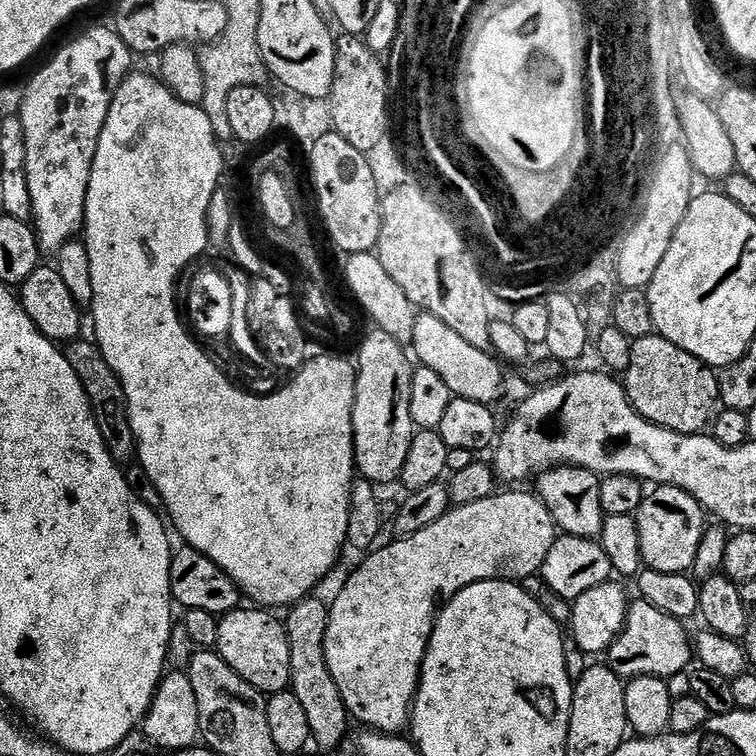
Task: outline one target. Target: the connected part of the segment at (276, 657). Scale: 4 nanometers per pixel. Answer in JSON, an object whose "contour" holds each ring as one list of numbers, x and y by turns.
{"contour":[[241,606,219,617,218,642,215,652,250,686,259,692,271,694,289,691,290,678,290,642,288,630,283,619,275,620,271,611,259,606]]}

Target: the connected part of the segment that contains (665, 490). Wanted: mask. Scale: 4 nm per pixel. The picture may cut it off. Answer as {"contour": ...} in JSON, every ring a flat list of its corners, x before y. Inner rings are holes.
{"contour":[[669,484,653,487,645,495,635,518,644,568,653,568,662,574,687,573,691,569,706,527,706,513,694,497]]}

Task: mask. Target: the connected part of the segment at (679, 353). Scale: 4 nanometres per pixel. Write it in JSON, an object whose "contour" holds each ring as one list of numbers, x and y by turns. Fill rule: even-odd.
{"contour":[[659,334,632,340,630,366,623,373,622,383,628,394,628,401,634,406,634,410,638,410,638,414,642,414,642,418,666,430,674,430,680,436,703,433,720,404,720,381,717,373,694,358,694,354,686,354,686,350,674,346,674,342]]}

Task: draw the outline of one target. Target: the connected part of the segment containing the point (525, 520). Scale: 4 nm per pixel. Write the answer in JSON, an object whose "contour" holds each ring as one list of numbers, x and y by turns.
{"contour":[[520,490,497,491,491,496,482,498,478,502,461,504,448,509,447,514,438,518,430,526,418,530,418,534,410,534,393,539,393,544,377,547,371,554,365,555,364,560,356,568,356,573,345,582,340,588,340,593,333,600,330,600,328,609,328,626,326,628,326,666,330,666,330,674,334,678,334,683,338,686,338,694,342,694,342,702,346,706,349,717,356,720,365,729,374,732,391,732,400,734,409,727,412,715,412,702,416,699,416,687,420,685,420,667,424,661,424,655,428,649,428,643,432,637,432,628,436,624,436,617,442,605,451,600,454,594,466,590,466,586,474,586,478,582,487,580,511,580,513,582,523,582,528,576,535,576,543,569,546,562,546,554,550,554,550,546,554,546,558,529,550,510,541,502,535,491,516,492]]}

